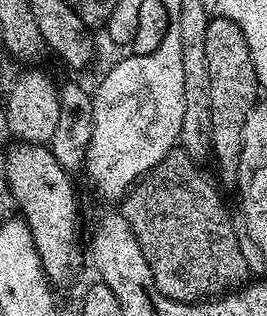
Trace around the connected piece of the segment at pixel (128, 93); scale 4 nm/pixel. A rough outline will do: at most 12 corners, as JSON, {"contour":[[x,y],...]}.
{"contour":[[176,25],[94,89],[82,167],[123,199],[182,128]]}

